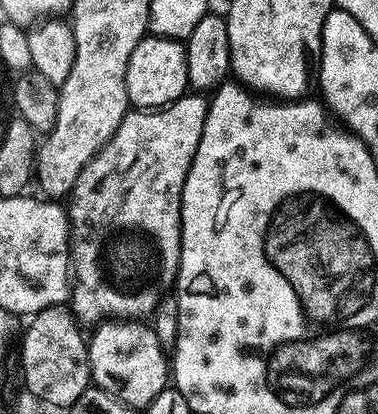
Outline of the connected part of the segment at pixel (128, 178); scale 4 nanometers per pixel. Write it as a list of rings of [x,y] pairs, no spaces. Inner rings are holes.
[[[188,93],[179,100],[168,102],[166,107],[157,107],[154,109],[131,109],[123,116],[121,125],[113,134],[111,140],[107,142],[102,149],[97,152],[89,163],[83,167],[83,171],[77,177],[77,181],[71,186],[69,200],[71,204],[66,204],[67,216],[71,225],[70,241],[70,270],[73,272],[73,286],[70,288],[69,307],[80,320],[88,319],[91,325],[98,324],[100,321],[125,320],[139,321],[144,317],[150,316],[154,312],[157,304],[157,296],[151,288],[151,282],[155,279],[155,270],[159,267],[159,258],[163,254],[178,256],[179,253],[179,214],[183,204],[183,186],[187,180],[187,174],[191,168],[191,163],[197,153],[197,145],[201,141],[201,133],[205,125],[207,116],[208,96],[203,93]]]

